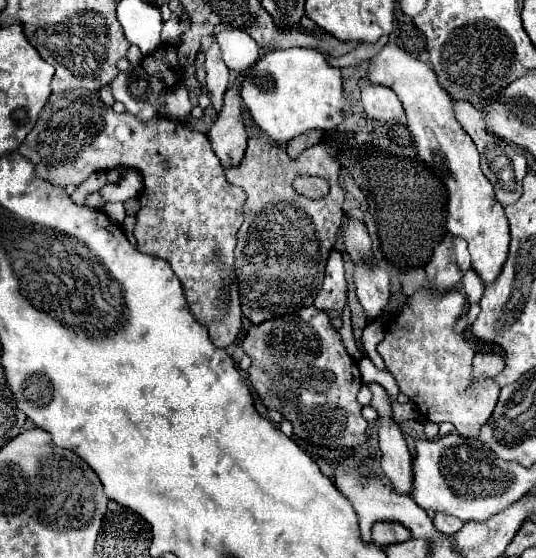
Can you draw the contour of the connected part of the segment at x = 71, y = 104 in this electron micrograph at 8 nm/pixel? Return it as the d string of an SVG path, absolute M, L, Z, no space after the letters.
M67 90L49 96L37 124L19 146L19 154L23 154L35 166L35 174L39 178L55 186L79 186L93 172L113 170L119 166L139 170L143 178L143 190L138 197L141 210L137 214L137 226L133 232L137 238L137 248L143 254L159 256L171 264L173 272L183 284L187 304L197 322L207 326L209 338L215 346L227 348L241 332L241 304L233 270L233 248L237 244L237 230L243 222L245 192L239 186L229 186L225 180L223 166L215 156L207 134L189 130L181 124L179 136L177 128L179 122L167 118L155 118L143 124L127 112L117 114L99 100L99 92L95 90Z

